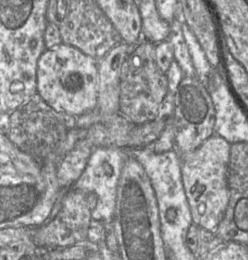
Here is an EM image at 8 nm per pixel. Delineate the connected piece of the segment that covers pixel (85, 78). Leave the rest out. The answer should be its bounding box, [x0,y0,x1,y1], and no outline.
[37,43,97,117]

